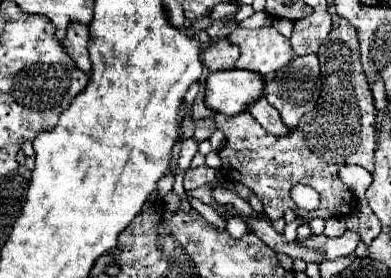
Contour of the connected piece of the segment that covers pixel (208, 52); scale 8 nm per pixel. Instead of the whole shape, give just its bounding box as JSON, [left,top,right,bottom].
[201,38,239,72]

